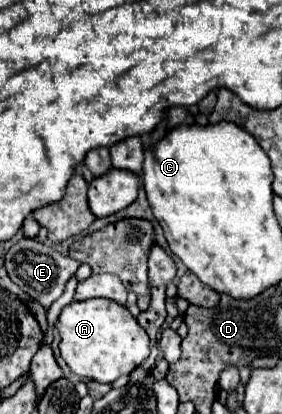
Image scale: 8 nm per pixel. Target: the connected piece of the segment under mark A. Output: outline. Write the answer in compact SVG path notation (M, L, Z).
M88 299L88 301L72 301L62 309L56 323L58 335L60 335L60 355L70 367L72 373L94 379L98 383L114 383L122 375L130 375L150 353L150 339L146 331L138 325L138 321L130 315L130 311L124 305L118 305L110 299Z

